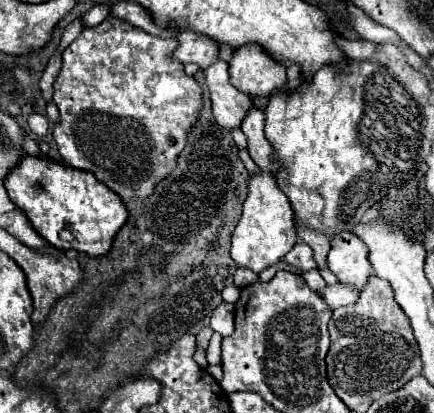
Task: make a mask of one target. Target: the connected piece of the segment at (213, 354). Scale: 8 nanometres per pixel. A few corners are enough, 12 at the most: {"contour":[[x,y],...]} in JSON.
{"contour":[[214,332],[206,350],[206,360],[212,366],[222,364],[220,334]]}

